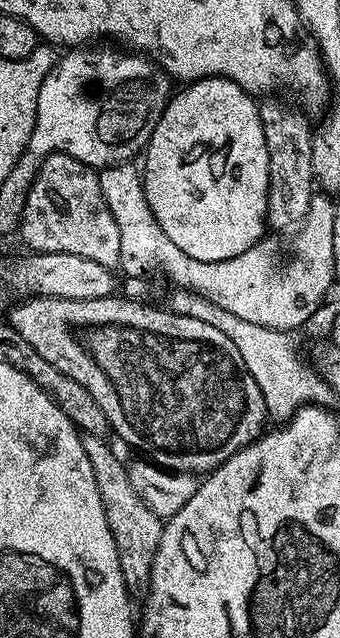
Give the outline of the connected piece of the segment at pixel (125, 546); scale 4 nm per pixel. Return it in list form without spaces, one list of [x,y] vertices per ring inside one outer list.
[[[82,435],[83,450],[87,450],[87,459],[91,461],[91,470],[95,470],[95,482],[99,486],[99,494],[103,498],[103,506],[107,514],[107,524],[119,550],[119,566],[123,574],[125,589],[134,597],[144,597],[149,590],[151,570],[155,562],[155,554],[161,541],[162,517],[157,516],[147,502],[135,492],[131,486],[129,469],[126,461],[121,461],[113,453],[109,440],[104,436]]]

